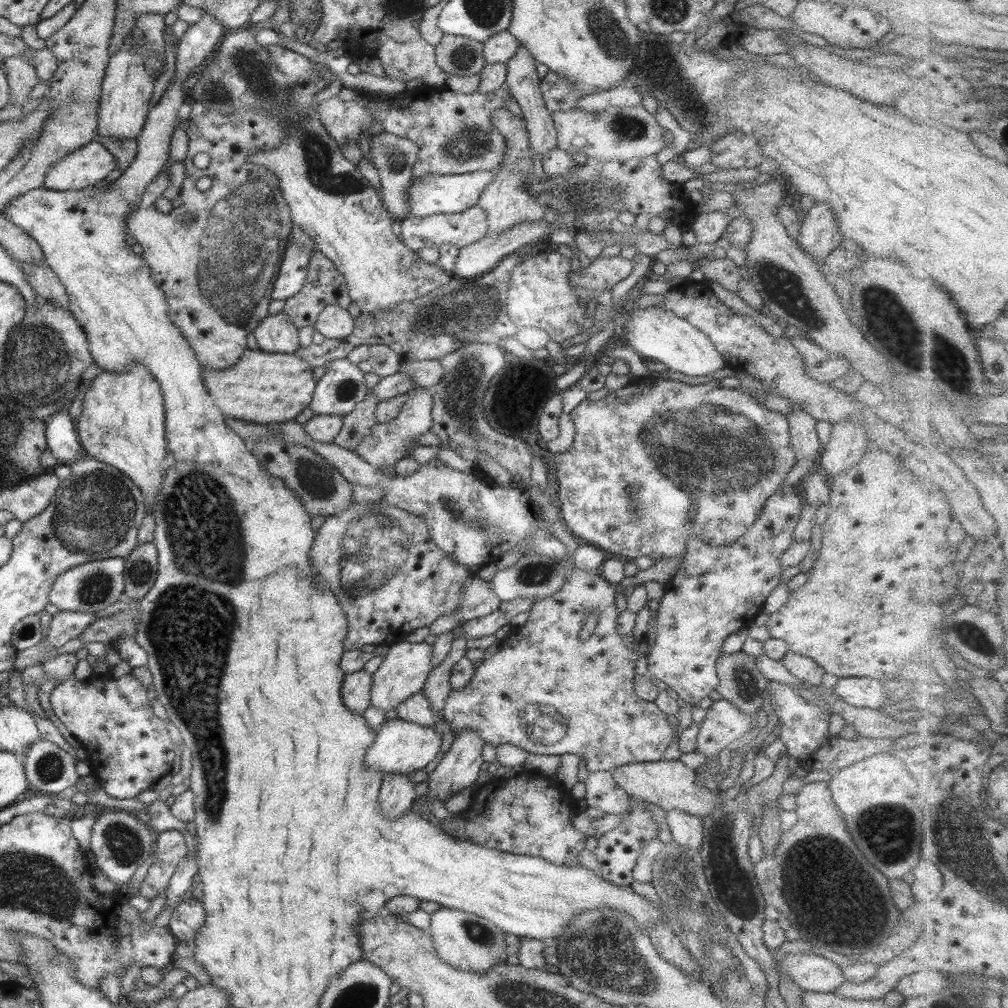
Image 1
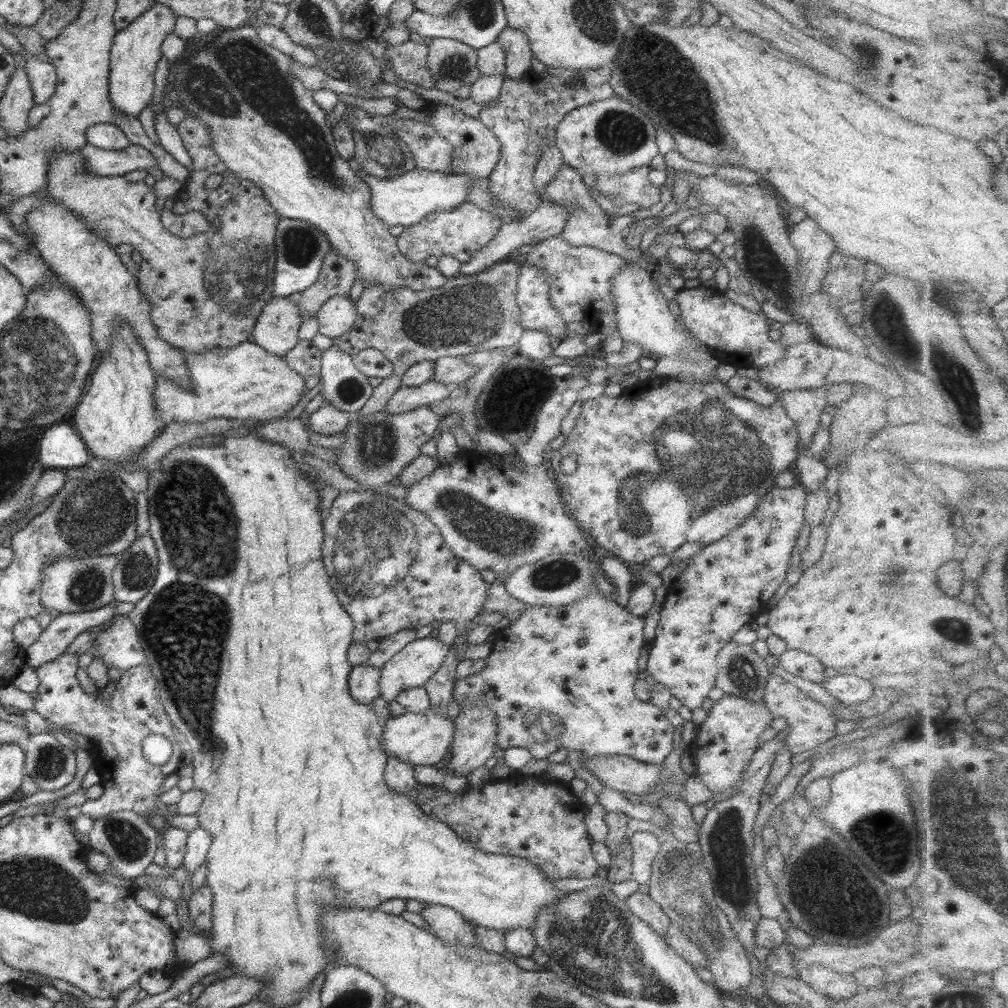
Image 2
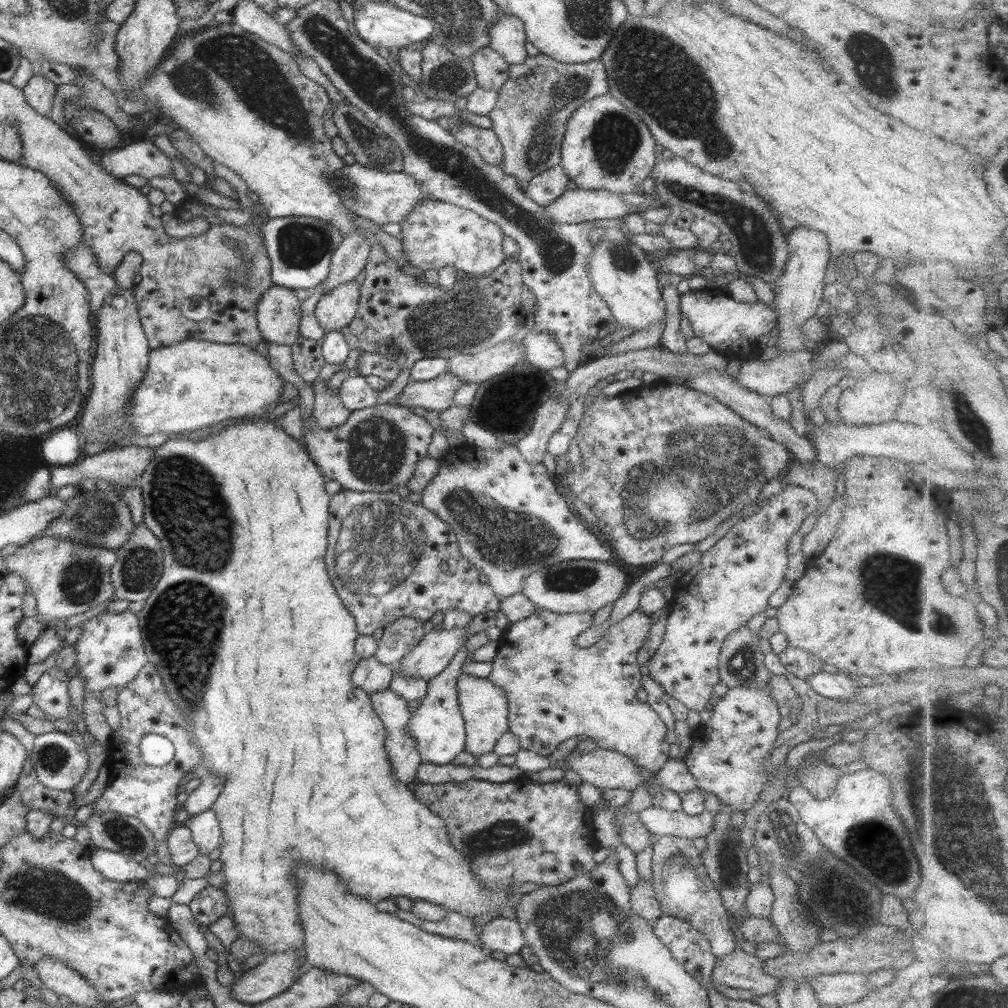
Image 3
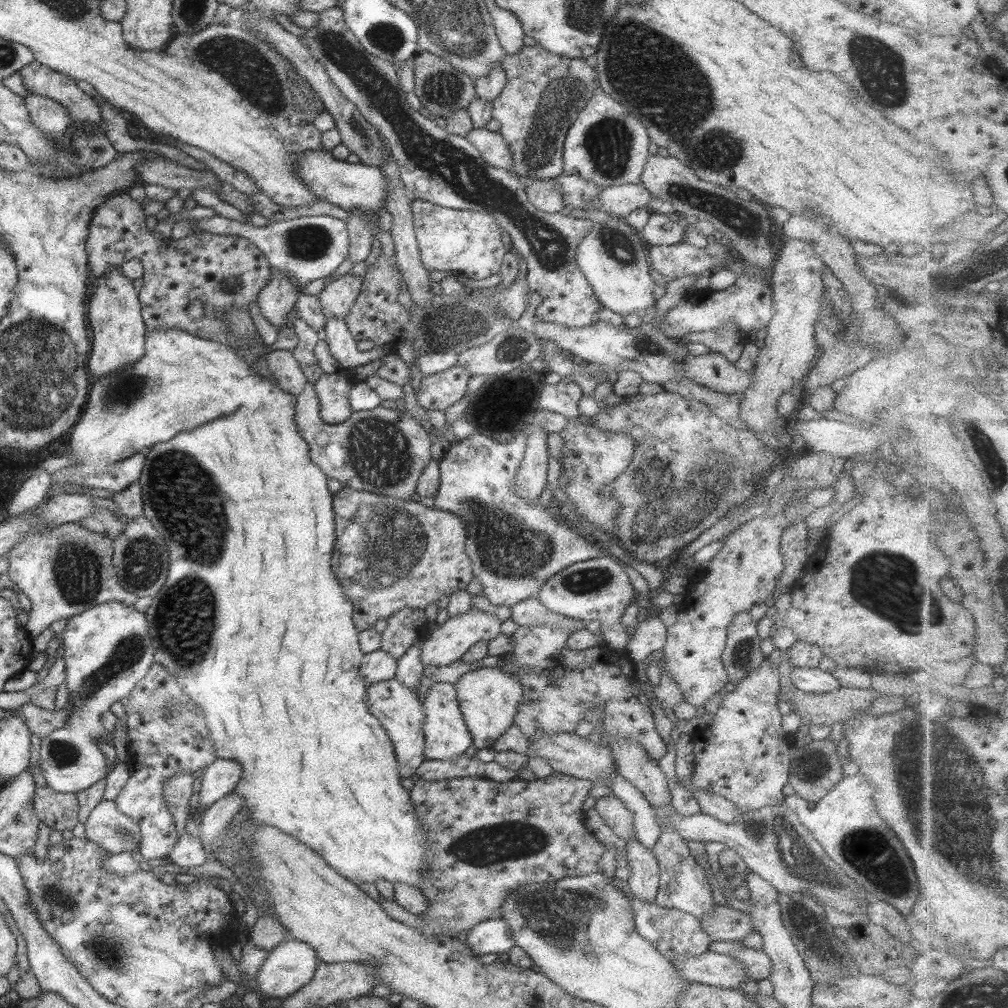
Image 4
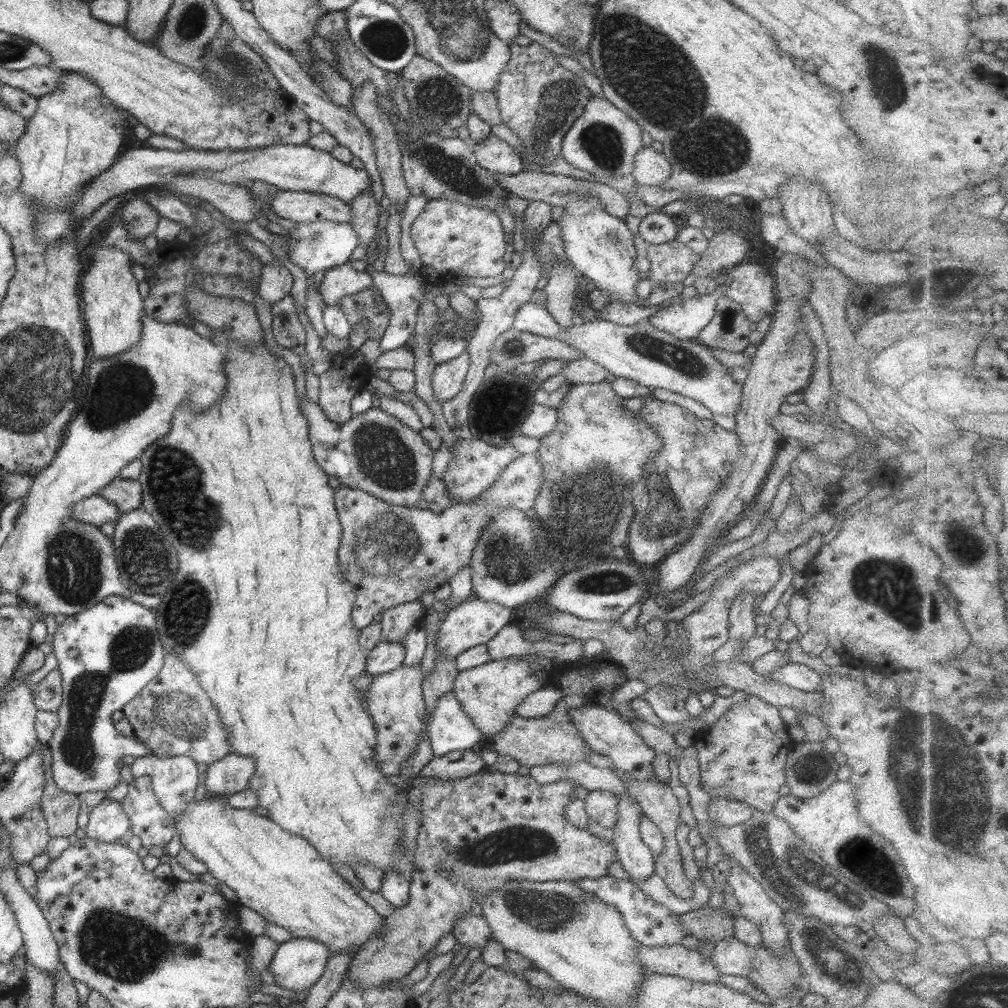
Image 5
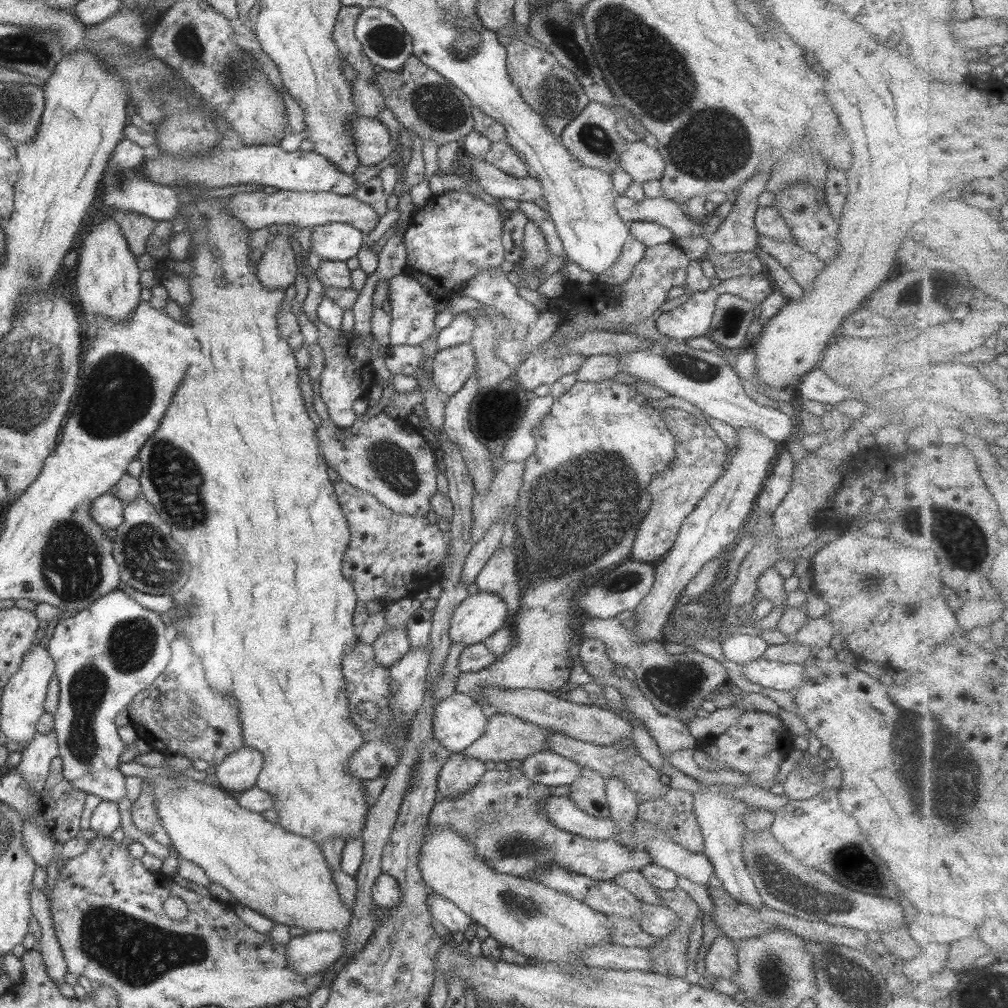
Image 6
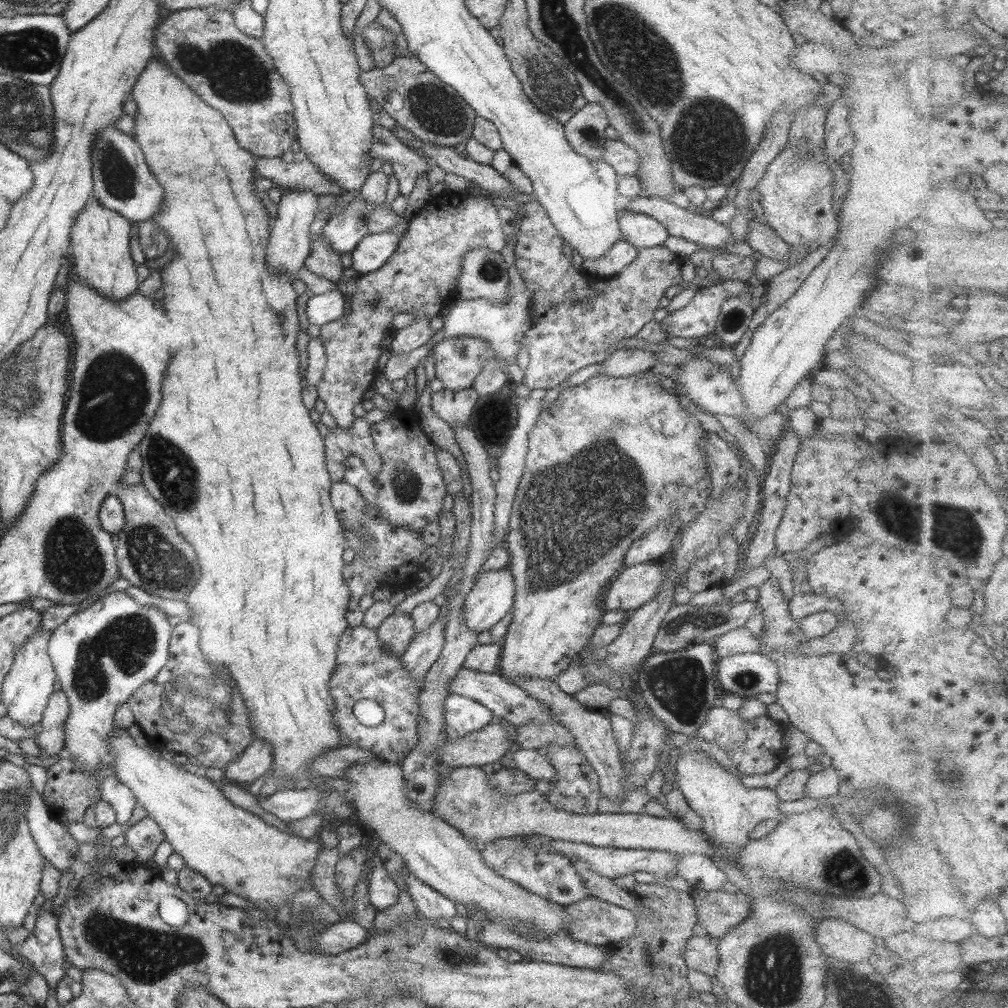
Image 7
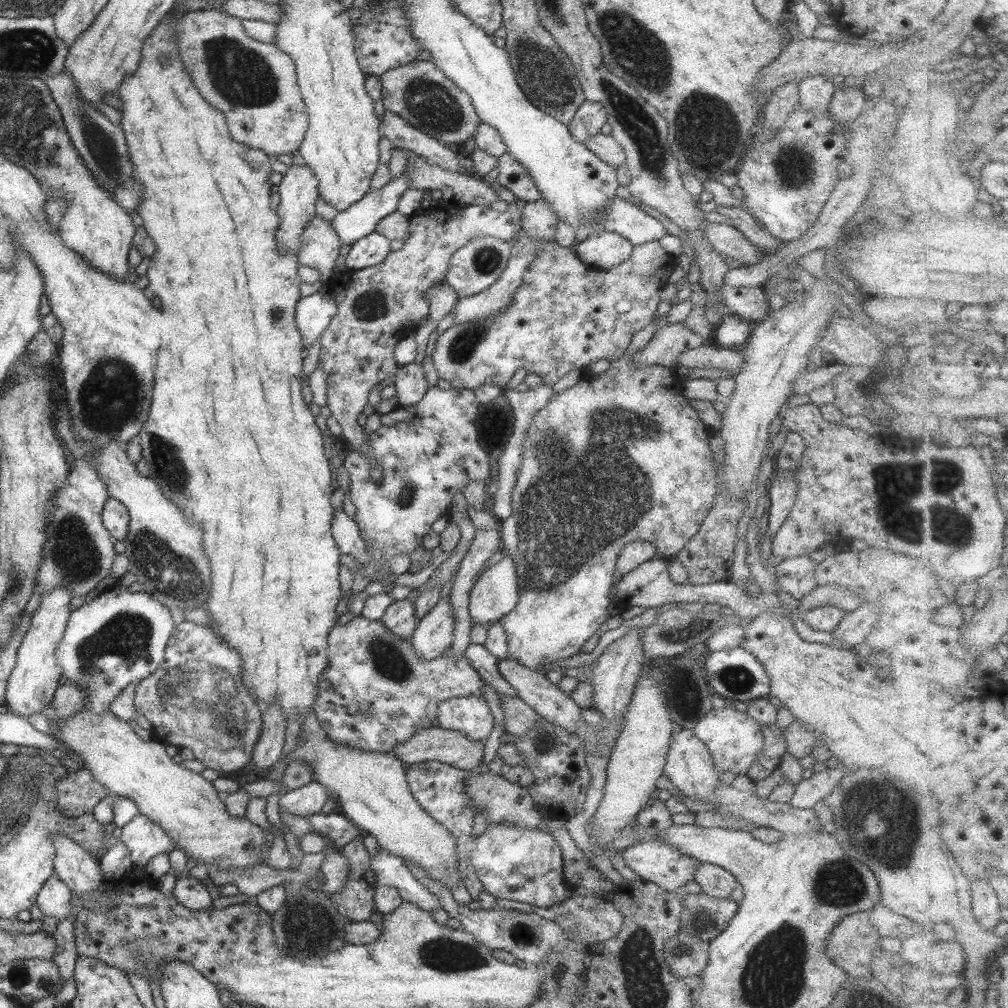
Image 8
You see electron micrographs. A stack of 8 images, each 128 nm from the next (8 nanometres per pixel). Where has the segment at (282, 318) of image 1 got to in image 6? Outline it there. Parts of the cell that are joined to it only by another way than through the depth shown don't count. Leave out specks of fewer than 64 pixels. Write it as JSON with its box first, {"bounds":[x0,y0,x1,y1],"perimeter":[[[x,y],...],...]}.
{"bounds":[257,223,298,290],"perimeter":[[[294,223],[278,226],[278,233],[267,243],[264,255],[257,263],[257,275],[270,290],[286,290],[298,276],[297,256],[292,250],[292,238],[296,238]]]}

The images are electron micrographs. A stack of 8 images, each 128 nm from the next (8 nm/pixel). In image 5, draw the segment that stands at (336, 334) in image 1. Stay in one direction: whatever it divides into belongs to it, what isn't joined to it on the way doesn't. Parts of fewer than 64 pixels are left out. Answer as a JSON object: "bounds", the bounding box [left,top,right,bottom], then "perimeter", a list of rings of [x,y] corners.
{"bounds":[319,262,373,305],"perimeter":[[[350,262],[326,270],[319,286],[319,294],[326,305],[338,305],[344,297],[362,292],[373,286],[373,279],[365,270],[356,271]]]}

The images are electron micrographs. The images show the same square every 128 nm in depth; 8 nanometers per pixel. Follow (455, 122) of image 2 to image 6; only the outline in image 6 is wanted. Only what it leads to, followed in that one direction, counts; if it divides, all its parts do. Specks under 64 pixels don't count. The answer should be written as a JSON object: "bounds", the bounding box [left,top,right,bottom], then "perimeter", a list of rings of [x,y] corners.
{"bounds":[480,140,532,178],"perimeter":[[[506,140],[493,142],[488,154],[480,159],[493,164],[502,172],[516,178],[526,178],[532,173],[527,164]]]}

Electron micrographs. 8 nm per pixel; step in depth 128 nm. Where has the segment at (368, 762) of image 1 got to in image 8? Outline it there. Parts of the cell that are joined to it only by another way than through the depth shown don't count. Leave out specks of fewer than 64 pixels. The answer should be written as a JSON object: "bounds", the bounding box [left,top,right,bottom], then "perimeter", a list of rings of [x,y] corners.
{"bounds":[437,695,494,742],"perimeter":[[[482,695],[449,698],[439,702],[438,708],[437,720],[444,730],[458,730],[478,742],[494,732],[494,717]]]}

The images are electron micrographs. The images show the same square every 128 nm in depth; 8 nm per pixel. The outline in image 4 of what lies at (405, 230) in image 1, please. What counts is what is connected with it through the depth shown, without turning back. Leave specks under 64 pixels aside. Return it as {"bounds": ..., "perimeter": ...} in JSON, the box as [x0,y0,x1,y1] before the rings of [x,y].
{"bounds":[411,200,508,280],"perimeter":[[[422,200],[411,204],[413,225],[422,264],[429,270],[450,270],[482,280],[501,272],[508,246],[502,242],[499,224],[484,211],[454,210]]]}

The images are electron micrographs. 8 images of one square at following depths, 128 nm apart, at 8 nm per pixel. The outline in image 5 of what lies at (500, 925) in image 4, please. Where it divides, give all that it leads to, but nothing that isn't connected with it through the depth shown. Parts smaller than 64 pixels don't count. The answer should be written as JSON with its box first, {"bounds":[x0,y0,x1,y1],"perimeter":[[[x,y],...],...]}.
{"bounds":[451,914,494,948],"perimeter":[[[468,914],[460,918],[451,932],[456,937],[456,941],[470,948],[484,948],[489,941],[494,940],[491,928],[480,914]]]}

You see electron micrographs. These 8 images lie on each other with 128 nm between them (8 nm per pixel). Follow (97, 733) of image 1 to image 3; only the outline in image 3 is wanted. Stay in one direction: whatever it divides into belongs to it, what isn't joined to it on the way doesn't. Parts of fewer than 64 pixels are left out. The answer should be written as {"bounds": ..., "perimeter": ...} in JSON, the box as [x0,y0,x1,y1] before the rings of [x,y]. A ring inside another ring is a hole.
{"bounds":[33,663,203,844],"perimeter":[[[146,663],[134,681],[119,690],[117,707],[121,716],[121,727],[113,730],[111,744],[105,763],[109,767],[109,781],[93,813],[113,810],[115,813],[137,818],[153,834],[155,844],[167,840],[169,832],[176,826],[174,814],[181,808],[174,798],[180,780],[196,767],[203,766],[202,751],[193,743],[189,724],[180,716],[176,704],[164,690],[156,665]],[[54,666],[42,673],[33,686],[33,704],[36,704],[45,714],[45,719],[56,721],[70,718],[75,723],[77,714],[70,708],[68,695],[68,679],[66,670]],[[146,734],[160,734],[170,740],[175,748],[174,760],[162,766],[150,766],[141,757],[140,743]]]}

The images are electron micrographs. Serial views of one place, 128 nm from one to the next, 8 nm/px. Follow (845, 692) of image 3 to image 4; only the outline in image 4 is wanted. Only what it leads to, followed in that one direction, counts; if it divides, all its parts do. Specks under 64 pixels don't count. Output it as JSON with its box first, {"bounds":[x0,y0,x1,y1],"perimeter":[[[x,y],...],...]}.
{"bounds":[790,667,840,694],"perimeter":[[[819,667],[792,668],[790,682],[804,693],[826,694],[840,688],[838,680],[828,671]]]}

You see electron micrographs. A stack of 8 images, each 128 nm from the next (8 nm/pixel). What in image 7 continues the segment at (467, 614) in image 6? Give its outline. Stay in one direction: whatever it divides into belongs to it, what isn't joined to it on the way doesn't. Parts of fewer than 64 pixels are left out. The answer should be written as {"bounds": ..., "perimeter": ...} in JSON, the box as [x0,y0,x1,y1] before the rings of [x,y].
{"bounds":[464,565,515,634],"perimeter":[[[508,565],[503,569],[484,571],[464,601],[466,624],[476,634],[490,630],[508,615],[515,601],[515,582]]]}

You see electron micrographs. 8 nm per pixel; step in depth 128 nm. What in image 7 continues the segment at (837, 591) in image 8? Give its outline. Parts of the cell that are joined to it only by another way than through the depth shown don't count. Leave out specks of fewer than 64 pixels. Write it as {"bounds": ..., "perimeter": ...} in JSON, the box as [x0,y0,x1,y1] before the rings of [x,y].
{"bounds":[788,591,845,620],"perimeter":[[[797,591],[797,593],[788,600],[789,613],[794,620],[800,620],[809,614],[817,612],[835,610],[839,613],[844,613],[845,608],[843,604],[836,597],[826,596],[824,593],[814,594],[812,592],[804,593]]]}

